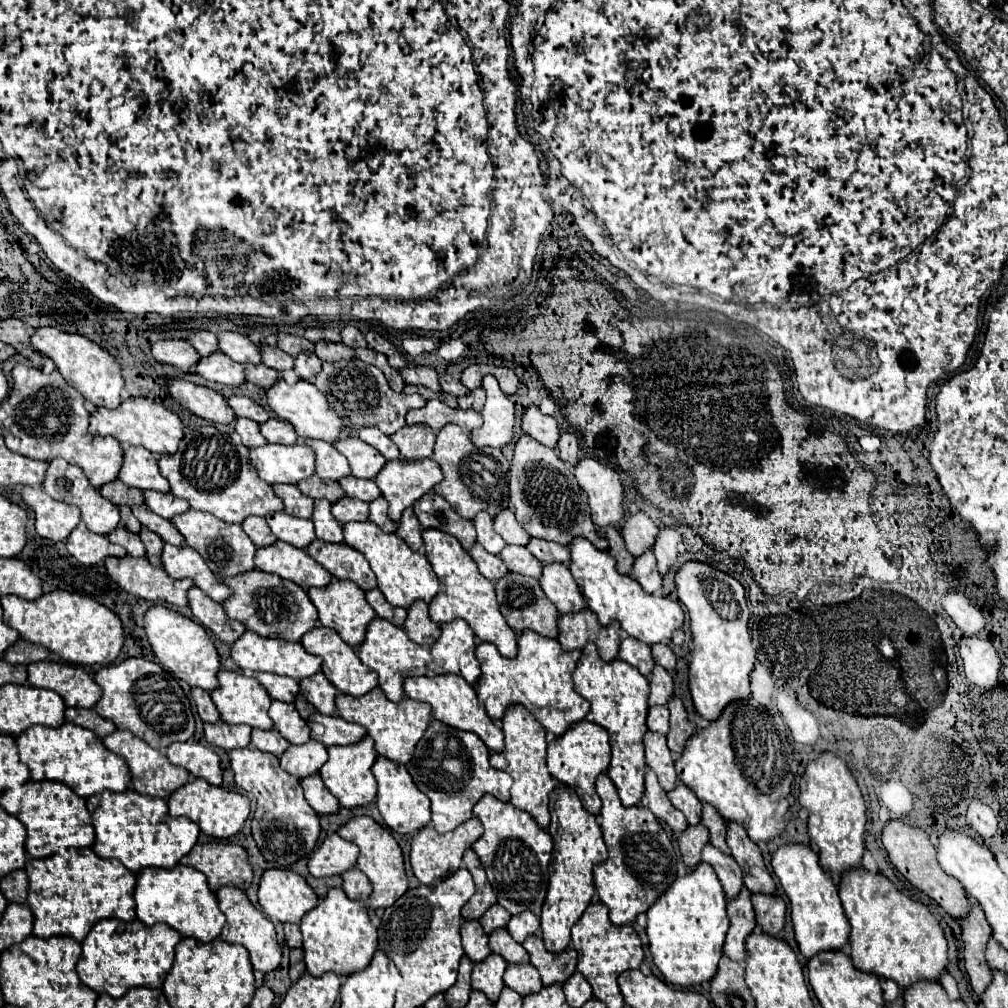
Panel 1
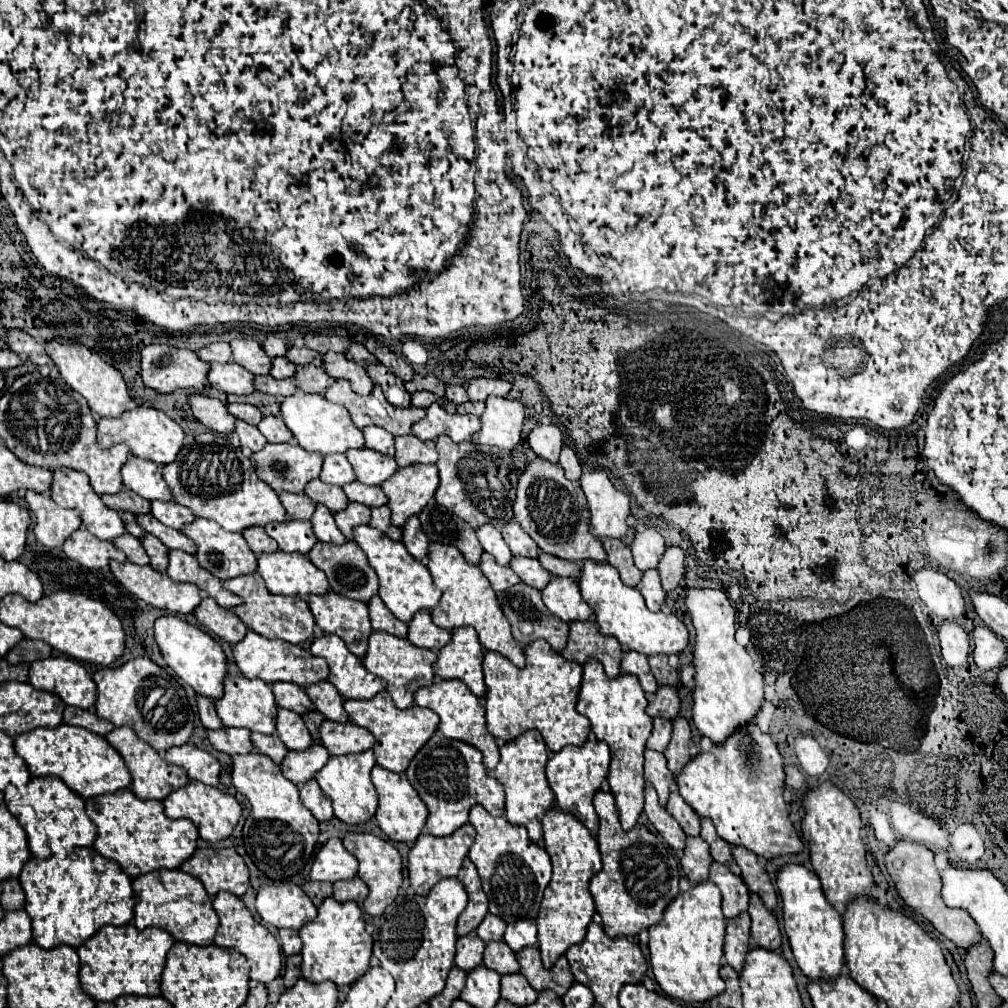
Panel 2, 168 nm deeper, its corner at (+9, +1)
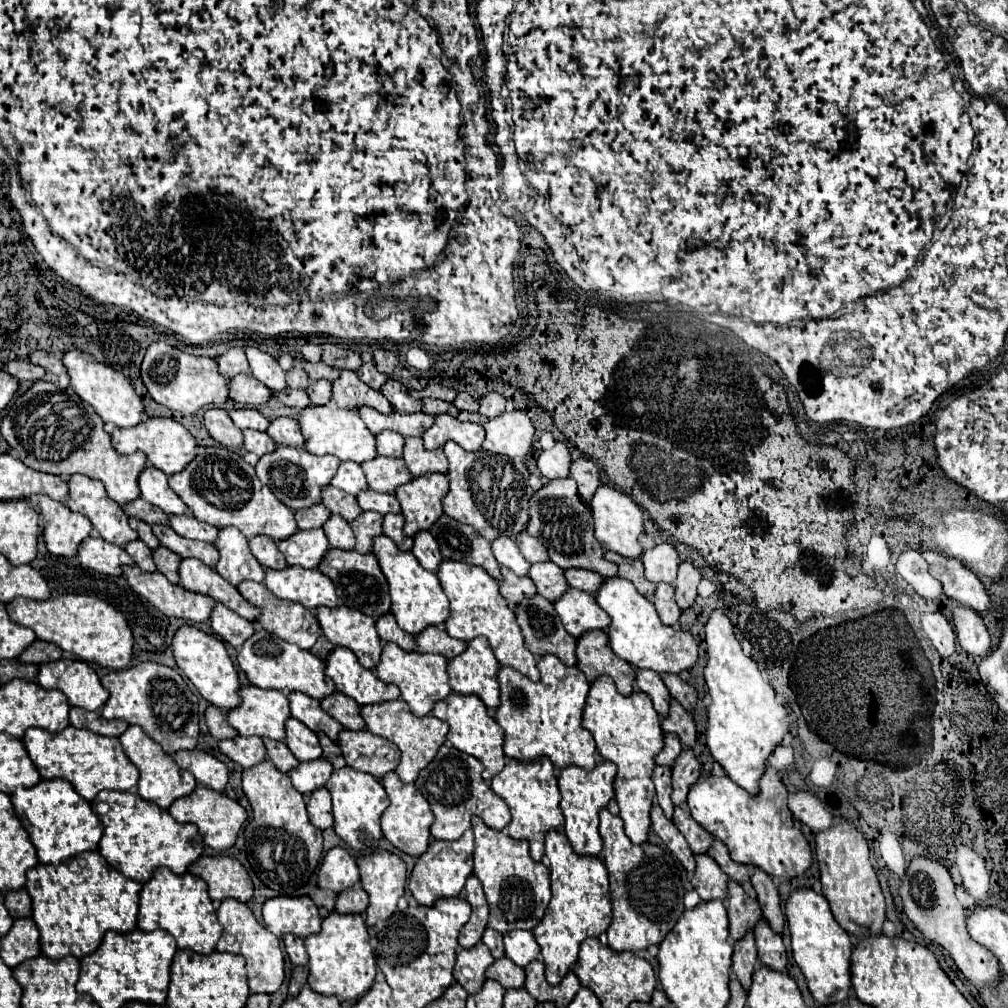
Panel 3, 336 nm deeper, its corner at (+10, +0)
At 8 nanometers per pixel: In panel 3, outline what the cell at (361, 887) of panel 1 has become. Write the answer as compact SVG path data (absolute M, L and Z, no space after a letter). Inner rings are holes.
M355 884L353 888L347 888L337 896L335 910L339 914L363 914L367 910L367 894L361 888L361 884Z

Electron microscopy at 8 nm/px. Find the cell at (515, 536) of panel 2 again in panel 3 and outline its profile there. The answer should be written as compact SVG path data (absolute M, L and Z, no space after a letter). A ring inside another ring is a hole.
M521 532L521 536L517 536L515 542L517 542L517 546L521 548L521 554L523 554L531 564L535 564L535 562L547 562L547 560L549 560L547 548L545 548L535 536L531 536L529 532Z

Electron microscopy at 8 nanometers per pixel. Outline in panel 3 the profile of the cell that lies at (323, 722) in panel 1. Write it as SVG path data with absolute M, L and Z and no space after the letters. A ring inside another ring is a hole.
M343 730L339 748L347 766L375 776L379 782L387 772L393 772L400 760L400 751L389 740L371 734L369 730Z

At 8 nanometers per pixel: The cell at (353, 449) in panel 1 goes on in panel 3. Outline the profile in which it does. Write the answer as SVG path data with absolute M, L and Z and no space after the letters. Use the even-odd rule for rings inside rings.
M379 456L377 460L369 460L369 462L361 464L361 468L369 480L369 488L375 492L395 494L395 490L399 486L413 480L403 458L401 460L389 460L389 458Z

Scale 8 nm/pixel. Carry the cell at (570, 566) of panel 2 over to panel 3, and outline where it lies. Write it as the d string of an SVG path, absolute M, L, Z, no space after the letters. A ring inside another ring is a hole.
M569 568L565 570L565 578L569 580L571 588L583 590L583 592L599 592L601 584L603 584L603 576L599 576L597 572L589 572L589 570L577 570L577 568Z

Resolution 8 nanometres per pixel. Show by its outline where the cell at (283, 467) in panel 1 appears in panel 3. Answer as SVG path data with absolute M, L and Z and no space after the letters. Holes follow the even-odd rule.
M279 446L277 452L267 454L257 464L257 476L261 484L269 486L271 492L291 510L311 508L313 504L321 502L321 490L331 484L341 460L337 456L315 456L309 454L305 448L291 448Z

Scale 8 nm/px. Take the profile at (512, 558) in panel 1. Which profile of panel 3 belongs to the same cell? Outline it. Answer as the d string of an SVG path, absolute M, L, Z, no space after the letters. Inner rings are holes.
M543 562L543 564L533 564L529 570L529 578L535 582L537 592L547 598L549 602L559 600L561 594L567 592L569 584L565 580L565 572L553 564L553 562Z

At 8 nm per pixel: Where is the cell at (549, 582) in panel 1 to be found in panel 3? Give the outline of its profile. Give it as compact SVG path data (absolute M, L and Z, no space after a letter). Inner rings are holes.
M569 588L561 600L557 600L555 610L573 638L581 638L589 630L607 630L609 614L597 604L593 594Z

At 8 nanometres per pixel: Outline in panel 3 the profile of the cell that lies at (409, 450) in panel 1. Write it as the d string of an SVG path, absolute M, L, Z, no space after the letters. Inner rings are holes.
M407 438L403 460L415 478L431 474L431 472L447 474L447 470L449 470L443 450L435 450L435 452L425 450L421 438Z

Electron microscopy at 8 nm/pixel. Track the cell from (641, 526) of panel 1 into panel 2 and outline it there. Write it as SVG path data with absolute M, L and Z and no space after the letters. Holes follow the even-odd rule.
M646 527L644 531L636 531L636 535L630 543L630 549L632 549L632 557L634 557L636 567L640 571L644 571L644 569L658 565L658 559L662 557L666 543L656 529Z

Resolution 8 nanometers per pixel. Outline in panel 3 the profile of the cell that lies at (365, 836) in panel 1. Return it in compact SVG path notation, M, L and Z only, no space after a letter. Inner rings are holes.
M375 852L359 860L361 886L369 894L367 926L389 918L397 910L399 898L405 894L407 870L405 862L391 852Z

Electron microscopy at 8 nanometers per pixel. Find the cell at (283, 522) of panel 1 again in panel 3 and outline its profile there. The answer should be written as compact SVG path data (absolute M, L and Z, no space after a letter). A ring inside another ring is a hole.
M299 530L297 534L293 534L293 538L279 542L279 550L285 554L287 564L303 568L317 568L329 548L331 546L323 530Z

